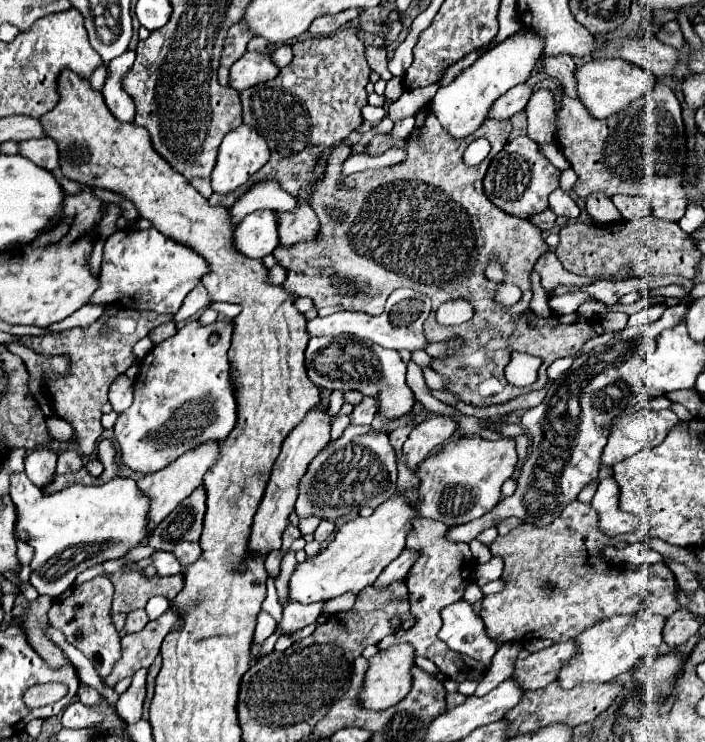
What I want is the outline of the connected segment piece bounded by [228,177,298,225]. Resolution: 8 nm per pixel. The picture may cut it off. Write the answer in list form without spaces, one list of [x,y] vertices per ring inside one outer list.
[[[272,177],[258,181],[256,185],[252,185],[246,193],[242,193],[238,197],[238,201],[230,207],[230,223],[238,225],[248,213],[260,211],[260,209],[272,209],[272,211],[290,211],[294,209],[298,201],[286,193],[278,181],[274,181]]]

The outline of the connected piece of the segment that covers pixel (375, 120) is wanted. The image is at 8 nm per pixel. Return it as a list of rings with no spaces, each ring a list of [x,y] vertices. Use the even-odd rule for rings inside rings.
[[[369,104],[362,109],[362,116],[364,120],[367,120],[373,124],[379,124],[386,114],[387,113],[383,107],[375,107]]]

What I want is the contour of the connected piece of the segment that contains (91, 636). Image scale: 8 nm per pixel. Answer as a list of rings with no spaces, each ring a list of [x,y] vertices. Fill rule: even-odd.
[[[106,575],[94,577],[92,581],[72,585],[62,595],[58,595],[48,611],[48,621],[56,629],[60,629],[68,643],[72,643],[76,649],[80,649],[96,667],[100,677],[106,677],[110,673],[114,661],[120,657],[120,635],[112,623],[110,605],[112,605],[114,587]]]

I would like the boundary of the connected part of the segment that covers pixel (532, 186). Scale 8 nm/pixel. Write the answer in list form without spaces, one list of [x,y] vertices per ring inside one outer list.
[[[516,137],[492,159],[484,177],[486,197],[504,213],[514,217],[532,217],[548,209],[548,195],[558,187],[560,171],[542,157],[538,145],[530,137]]]

